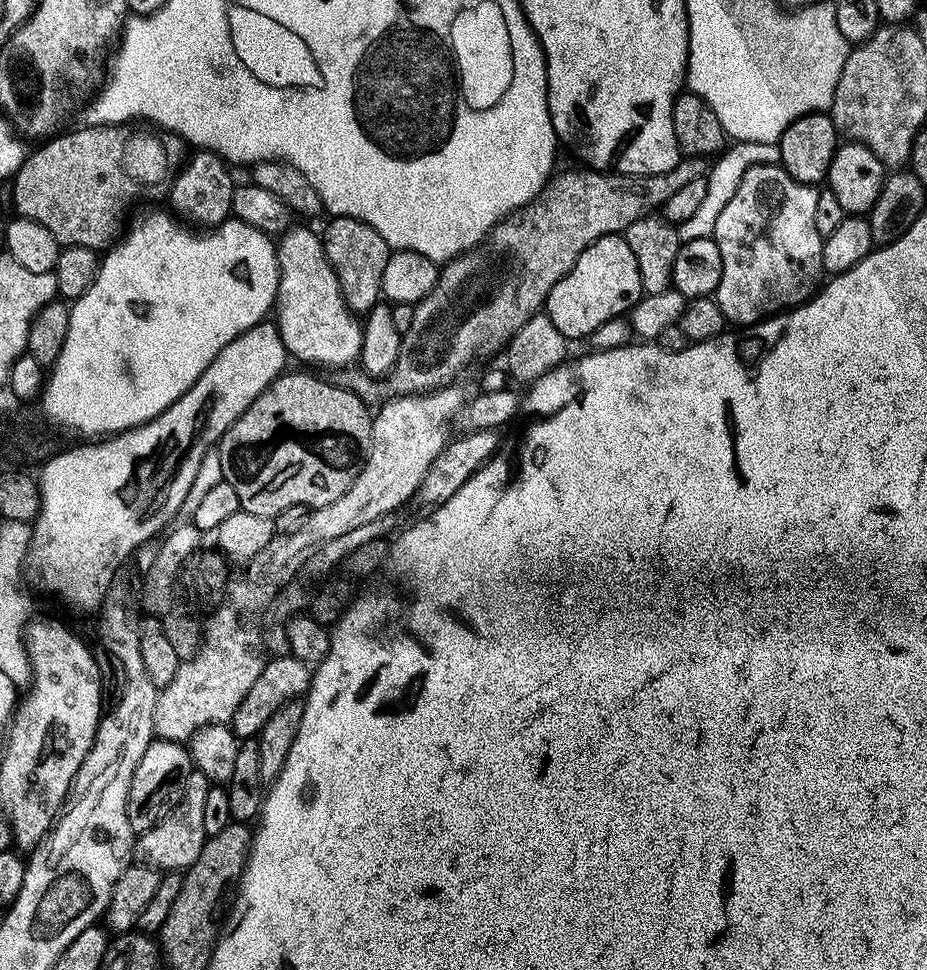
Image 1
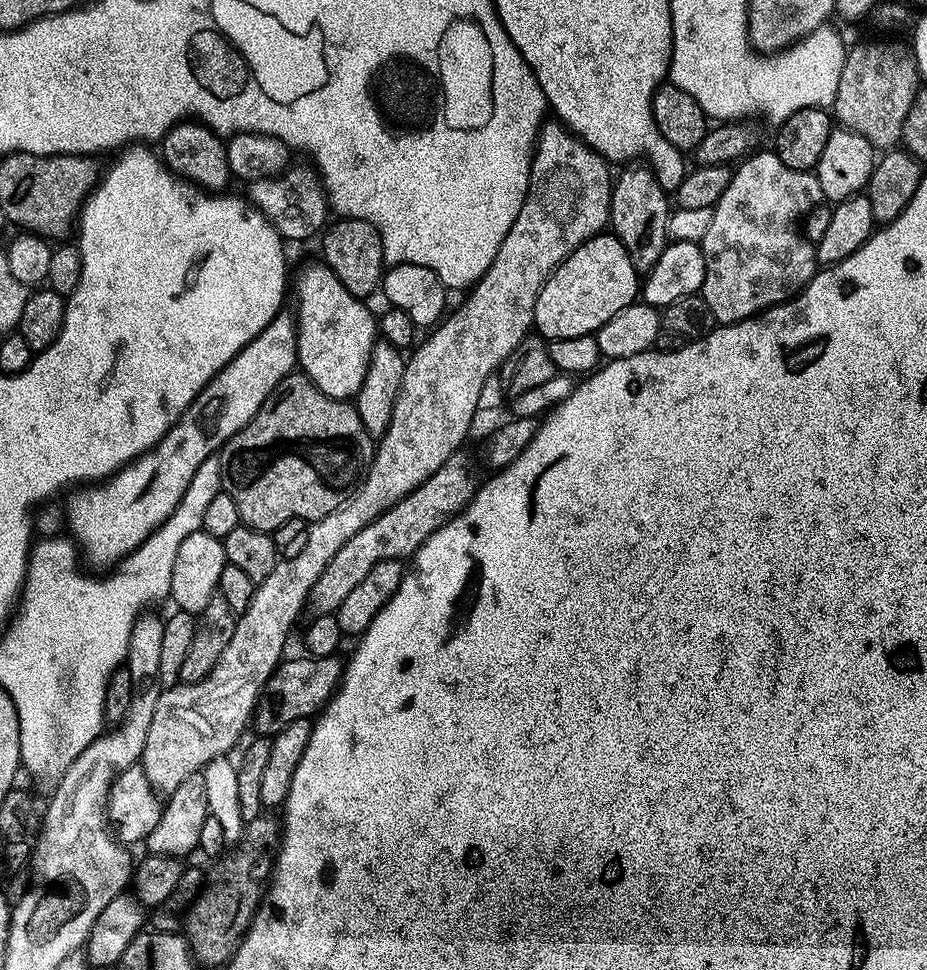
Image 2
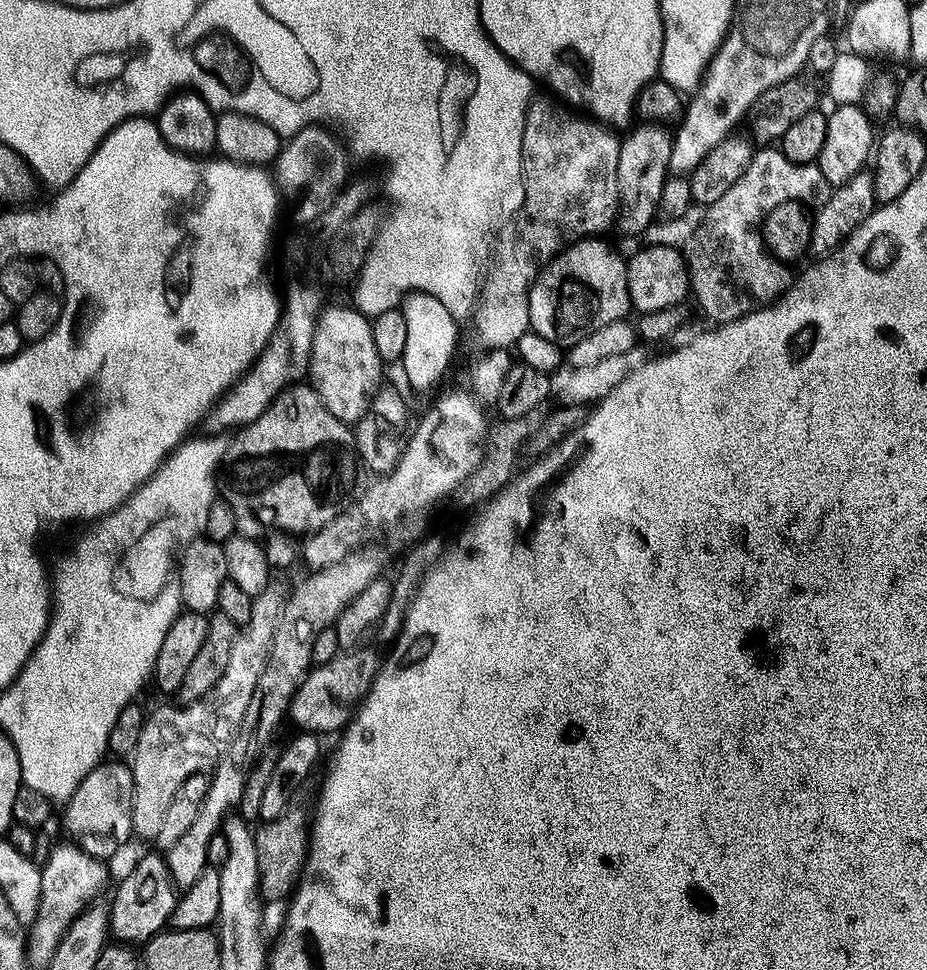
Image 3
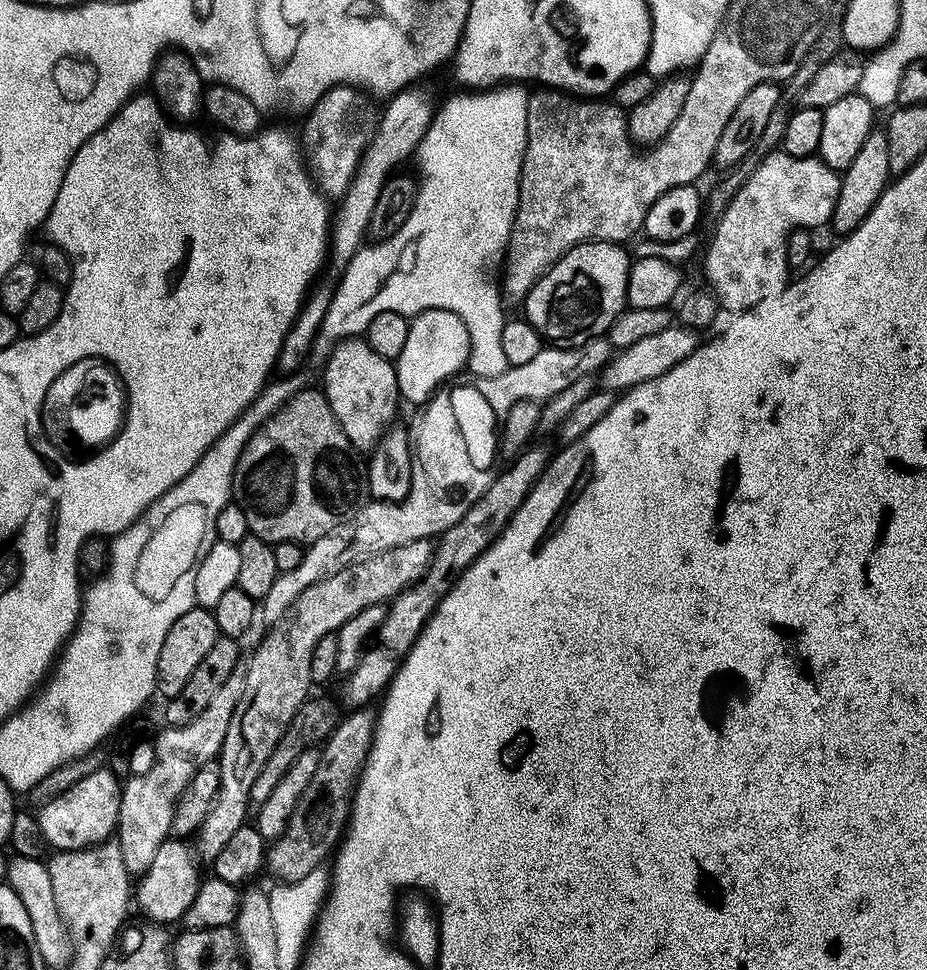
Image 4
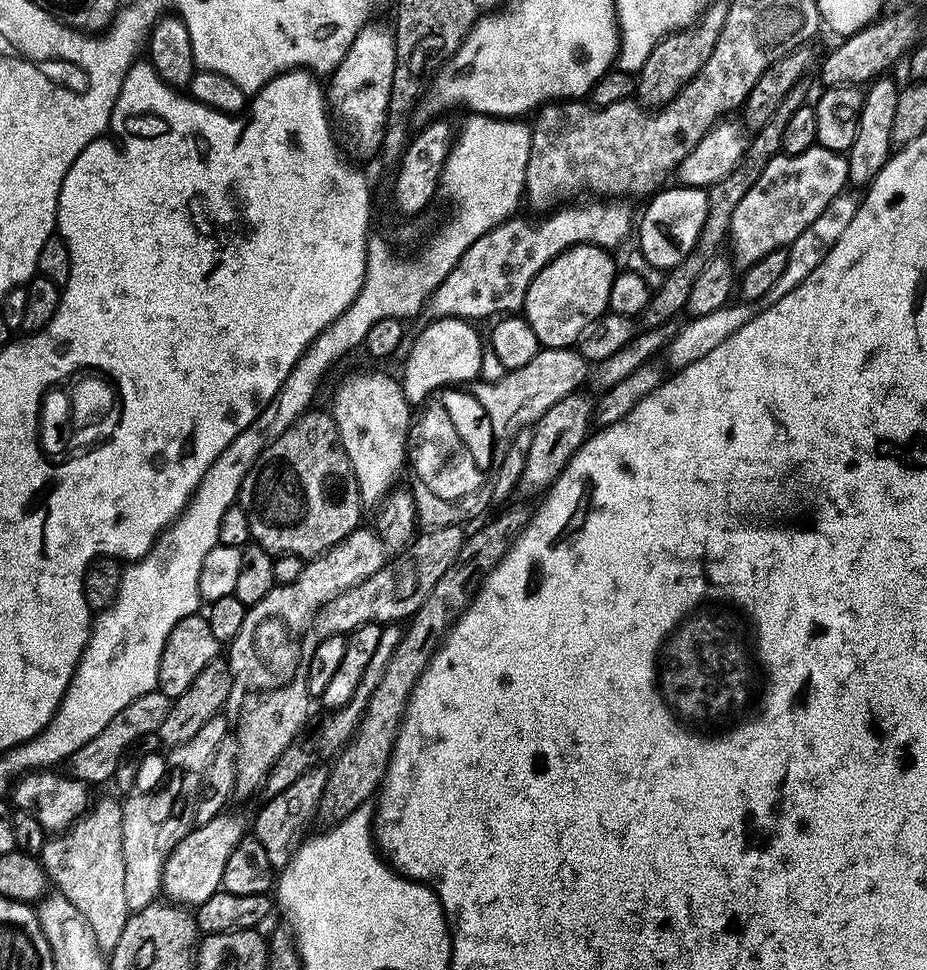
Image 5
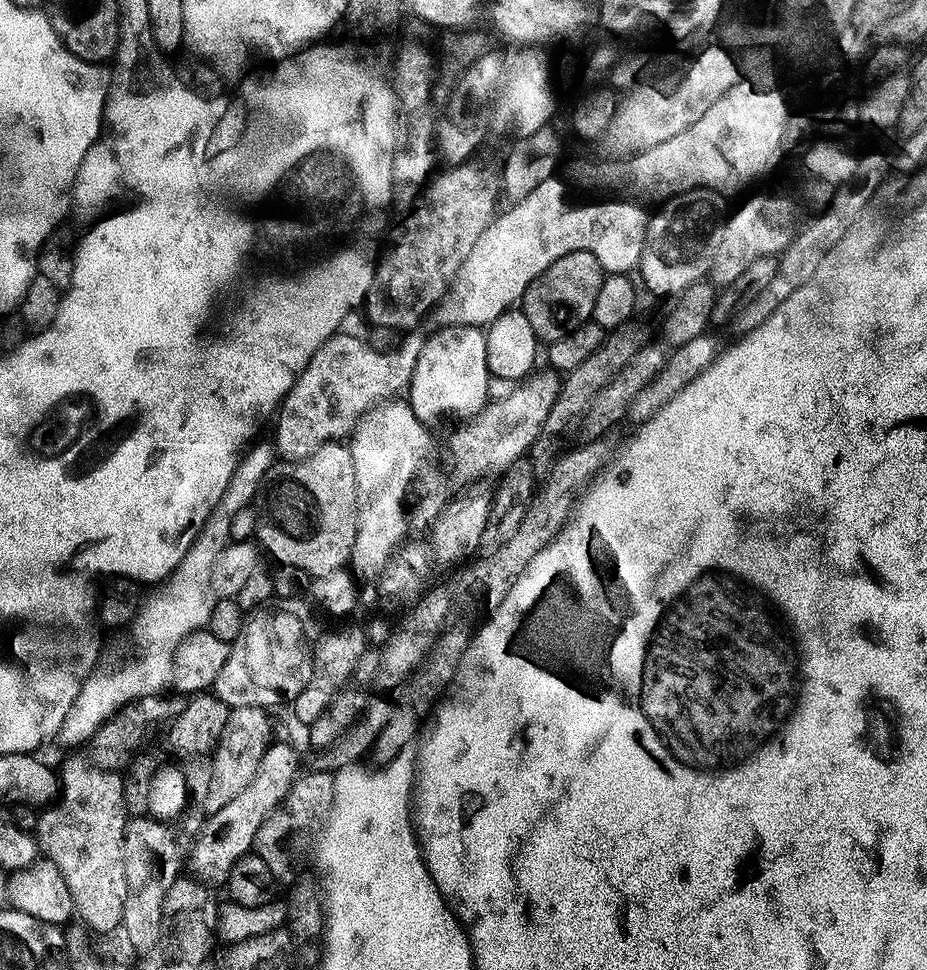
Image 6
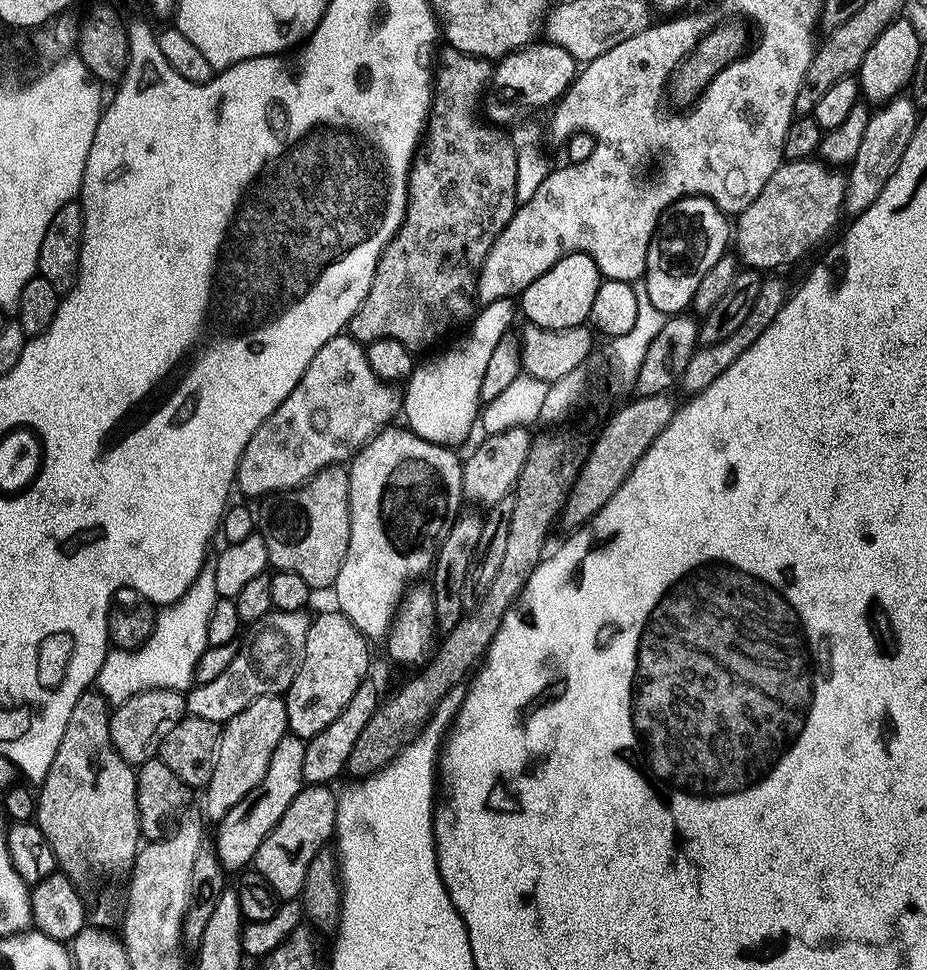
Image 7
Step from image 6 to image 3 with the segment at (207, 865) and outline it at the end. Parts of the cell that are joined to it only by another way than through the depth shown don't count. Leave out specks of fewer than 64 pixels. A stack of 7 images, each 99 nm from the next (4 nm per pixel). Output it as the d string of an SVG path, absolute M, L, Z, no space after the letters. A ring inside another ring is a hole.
M152 850L149 856L144 856L124 876L124 881L116 888L112 896L112 904L108 908L108 926L117 941L132 942L140 940L147 942L158 932L165 931L171 921L172 911L178 899L178 889L172 882L168 863L164 861L159 851Z

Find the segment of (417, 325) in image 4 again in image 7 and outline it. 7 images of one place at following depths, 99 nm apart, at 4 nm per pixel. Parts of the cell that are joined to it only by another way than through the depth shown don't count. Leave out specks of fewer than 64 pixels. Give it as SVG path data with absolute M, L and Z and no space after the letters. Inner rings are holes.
M511 299L485 304L472 317L470 327L463 333L465 336L457 344L413 367L406 381L408 389L405 387L402 392L402 416L408 419L407 427L414 435L426 442L457 446L471 434L472 423L477 423L482 408L482 374L486 374L494 346L509 335L508 327L516 316L518 320L518 308Z

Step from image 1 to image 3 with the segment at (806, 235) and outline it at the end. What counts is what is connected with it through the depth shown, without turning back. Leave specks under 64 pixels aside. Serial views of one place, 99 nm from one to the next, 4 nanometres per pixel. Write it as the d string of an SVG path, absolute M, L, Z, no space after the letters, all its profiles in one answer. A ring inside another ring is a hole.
M764 146L753 151L752 161L746 172L718 202L706 208L706 215L702 220L704 257L700 260L700 273L697 271L694 276L694 297L696 296L701 310L712 322L729 324L731 320L742 318L757 308L772 303L785 287L785 265L772 254L748 256L752 248L740 241L736 227L739 224L759 225L765 215L773 208L782 206L782 202L798 202L807 204L809 209L818 210L826 202L830 202L833 187L833 184L826 182L822 170L815 163L790 162L790 158L783 156L776 146ZM728 256L733 256L736 260L731 260ZM748 268L760 277L748 276Z

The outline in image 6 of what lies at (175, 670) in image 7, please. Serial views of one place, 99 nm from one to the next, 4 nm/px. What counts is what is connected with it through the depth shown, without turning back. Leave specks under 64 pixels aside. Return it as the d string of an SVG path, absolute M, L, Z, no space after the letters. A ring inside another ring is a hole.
M253 443L241 455L224 493L218 498L218 504L186 550L182 562L178 562L167 580L157 583L149 591L153 592L143 597L136 616L126 630L113 635L116 637L103 645L91 674L86 678L82 690L78 690L74 706L70 706L70 714L66 714L66 722L62 722L58 730L55 738L57 745L72 748L68 750L79 749L76 748L79 744L80 747L87 745L93 734L115 712L122 710L122 706L143 696L159 696L171 685L174 650L178 650L180 643L191 632L207 629L210 622L210 610L214 610L218 599L210 586L210 573L214 570L214 562L218 562L218 554L222 554L232 540L230 525L234 523L234 514L251 505L260 479L273 462L274 448L271 443Z

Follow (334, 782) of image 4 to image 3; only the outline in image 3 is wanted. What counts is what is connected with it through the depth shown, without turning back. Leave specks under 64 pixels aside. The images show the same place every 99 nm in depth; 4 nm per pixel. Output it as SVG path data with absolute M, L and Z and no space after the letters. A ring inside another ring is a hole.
M298 794L286 806L284 813L276 820L266 820L255 829L258 850L258 874L260 895L268 902L284 902L291 897L295 887L304 875L304 863L308 860L308 841L314 819L313 797Z

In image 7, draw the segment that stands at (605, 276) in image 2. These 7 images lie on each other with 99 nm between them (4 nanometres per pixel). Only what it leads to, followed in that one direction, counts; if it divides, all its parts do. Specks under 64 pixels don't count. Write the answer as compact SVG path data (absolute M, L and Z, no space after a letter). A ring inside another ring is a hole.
M582 252L568 253L520 293L519 311L527 323L537 324L539 328L562 330L584 324L591 317L594 294L598 294L601 279L602 275L594 258Z

